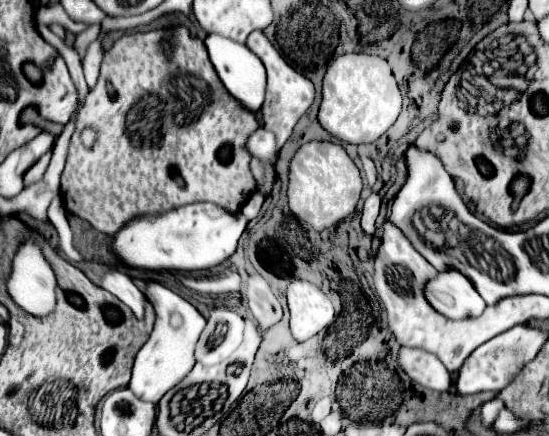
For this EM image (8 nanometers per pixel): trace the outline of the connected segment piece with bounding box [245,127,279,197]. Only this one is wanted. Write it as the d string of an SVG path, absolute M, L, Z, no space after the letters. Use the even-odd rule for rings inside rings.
M259 127L253 135L249 135L247 143L245 143L247 151L251 157L259 159L263 165L263 181L261 181L261 193L263 197L271 195L273 183L275 183L275 161L277 161L277 145L275 145L275 135L269 133L267 129Z

